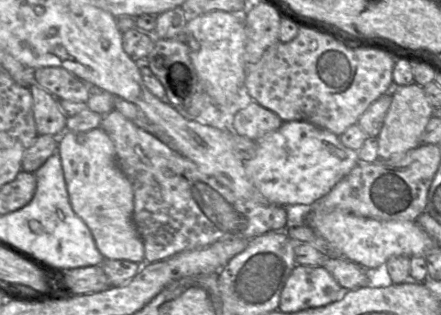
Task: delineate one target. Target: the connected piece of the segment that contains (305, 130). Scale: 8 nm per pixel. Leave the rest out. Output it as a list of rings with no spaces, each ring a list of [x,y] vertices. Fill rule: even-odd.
[[[305,121],[283,122],[280,128],[267,133],[255,142],[257,145],[255,157],[243,161],[248,178],[272,205],[285,207],[291,210],[292,214],[324,197],[360,163],[358,151],[345,147],[339,136]]]

